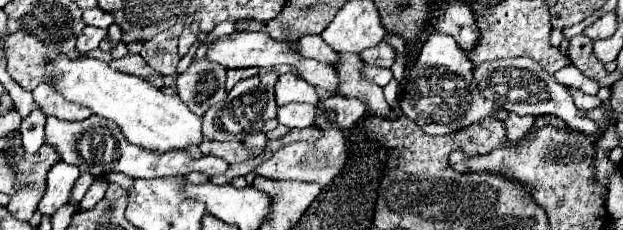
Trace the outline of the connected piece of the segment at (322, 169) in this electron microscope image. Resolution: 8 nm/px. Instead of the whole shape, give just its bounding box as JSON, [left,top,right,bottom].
[253,129,347,187]

